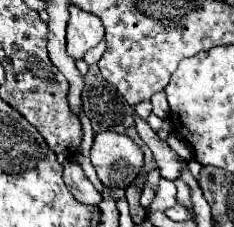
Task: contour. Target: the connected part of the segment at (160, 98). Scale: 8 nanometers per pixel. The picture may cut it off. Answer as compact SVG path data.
M158 92L152 96L152 106L154 106L154 114L160 118L168 118L168 102L166 102L166 94Z

